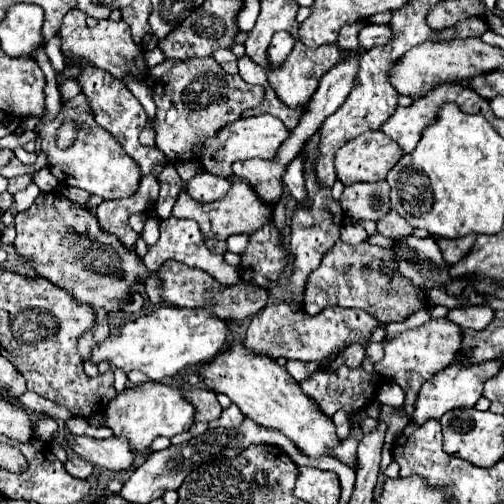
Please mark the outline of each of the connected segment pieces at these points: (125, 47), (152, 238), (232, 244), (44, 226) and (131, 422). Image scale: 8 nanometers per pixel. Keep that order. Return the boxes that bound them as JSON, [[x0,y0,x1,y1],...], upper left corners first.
[[59,10,147,80],[141,216,159,246],[227,234,249,254],[15,194,151,358],[105,382,193,452]]

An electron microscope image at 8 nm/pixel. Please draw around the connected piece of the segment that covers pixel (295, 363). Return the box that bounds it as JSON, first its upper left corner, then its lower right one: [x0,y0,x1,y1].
[287,360,327,382]

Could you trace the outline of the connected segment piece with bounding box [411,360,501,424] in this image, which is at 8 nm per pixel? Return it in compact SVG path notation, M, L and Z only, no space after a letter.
M489 360L489 362L481 362L475 366L463 366L461 362L453 362L451 366L447 366L445 370L437 372L431 380L427 380L423 384L423 388L419 390L417 402L415 402L415 412L411 414L411 422L415 424L423 424L425 420L439 420L445 412L455 410L455 408L471 408L475 406L475 402L481 398L483 392L483 384L495 376L499 372L501 362L499 360Z

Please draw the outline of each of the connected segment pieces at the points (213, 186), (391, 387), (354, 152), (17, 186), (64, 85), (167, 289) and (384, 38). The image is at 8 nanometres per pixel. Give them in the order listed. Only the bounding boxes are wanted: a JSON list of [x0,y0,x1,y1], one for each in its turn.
[[185,172,231,202],[377,382,403,406],[335,130,401,186],[7,174,31,196],[59,80,79,104],[163,264,267,320],[359,24,391,50]]

